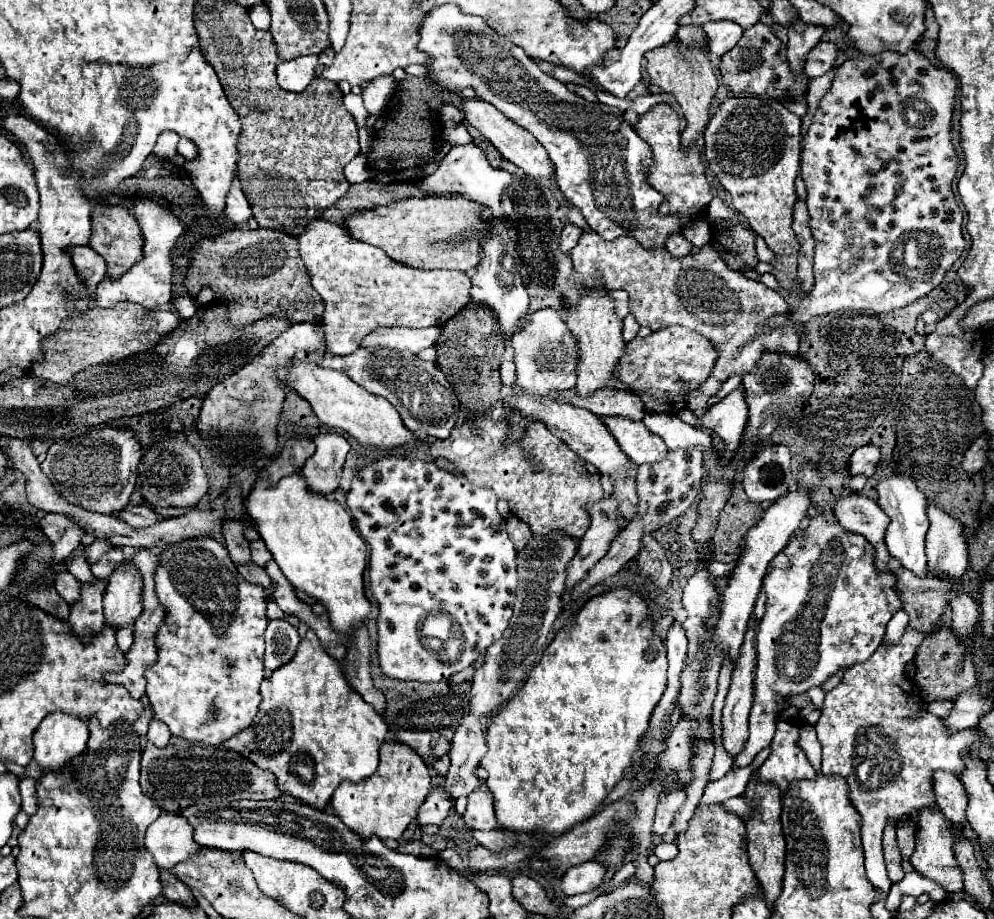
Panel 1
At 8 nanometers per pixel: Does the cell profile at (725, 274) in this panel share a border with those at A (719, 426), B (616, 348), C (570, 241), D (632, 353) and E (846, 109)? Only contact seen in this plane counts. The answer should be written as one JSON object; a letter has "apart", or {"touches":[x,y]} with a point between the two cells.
{"A":{"touches":[696,415]},"B":{"touches":[600,288]},"C":{"touches":[577,242]},"D":{"touches":[703,337]},"E":{"touches":[789,316]}}

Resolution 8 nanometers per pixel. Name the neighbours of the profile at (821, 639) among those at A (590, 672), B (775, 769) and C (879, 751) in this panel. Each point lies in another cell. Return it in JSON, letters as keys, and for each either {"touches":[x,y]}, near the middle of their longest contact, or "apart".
{"A":"apart","B":{"touches":[774,732]},"C":{"touches":[864,661]}}

